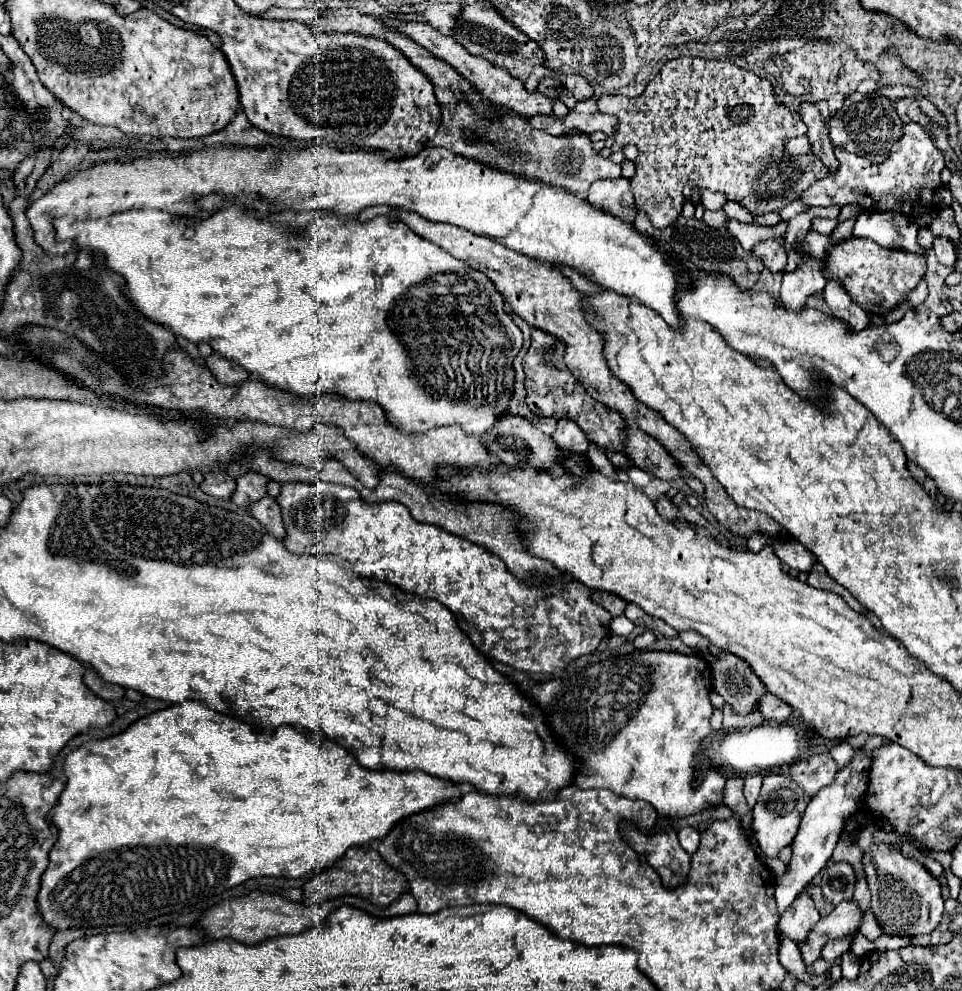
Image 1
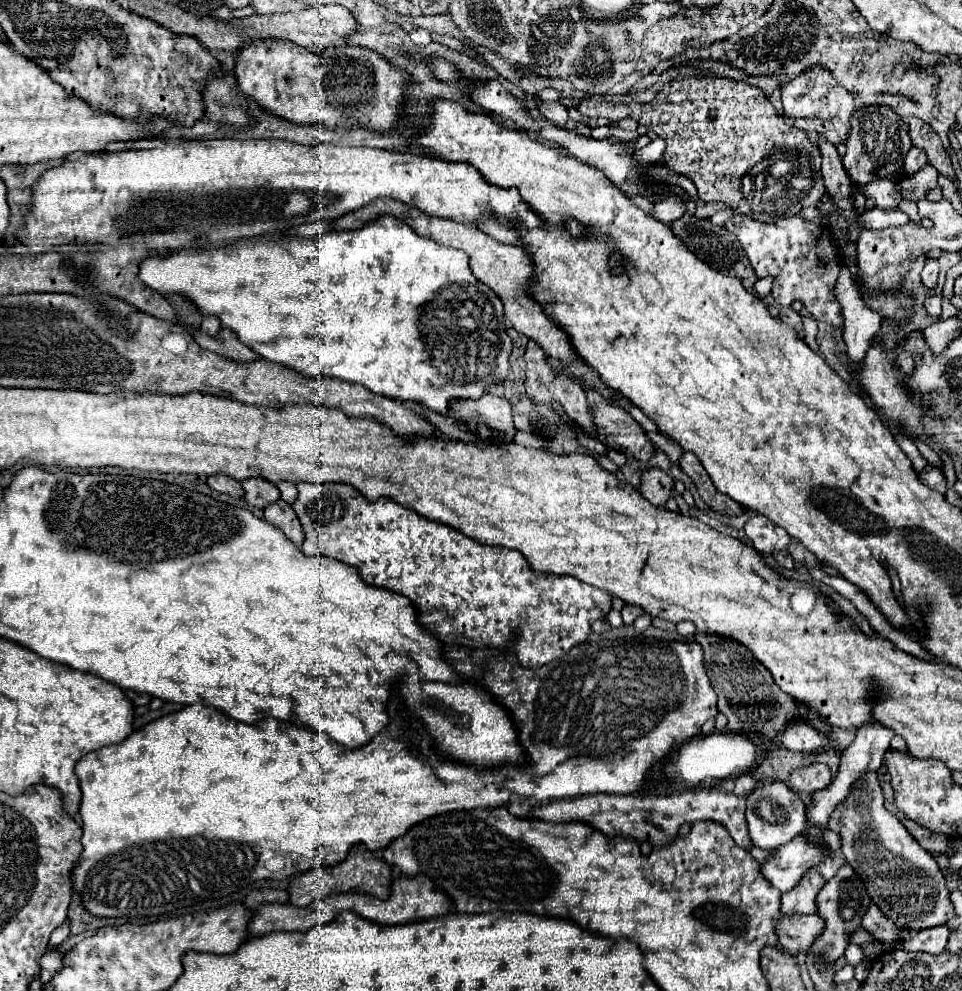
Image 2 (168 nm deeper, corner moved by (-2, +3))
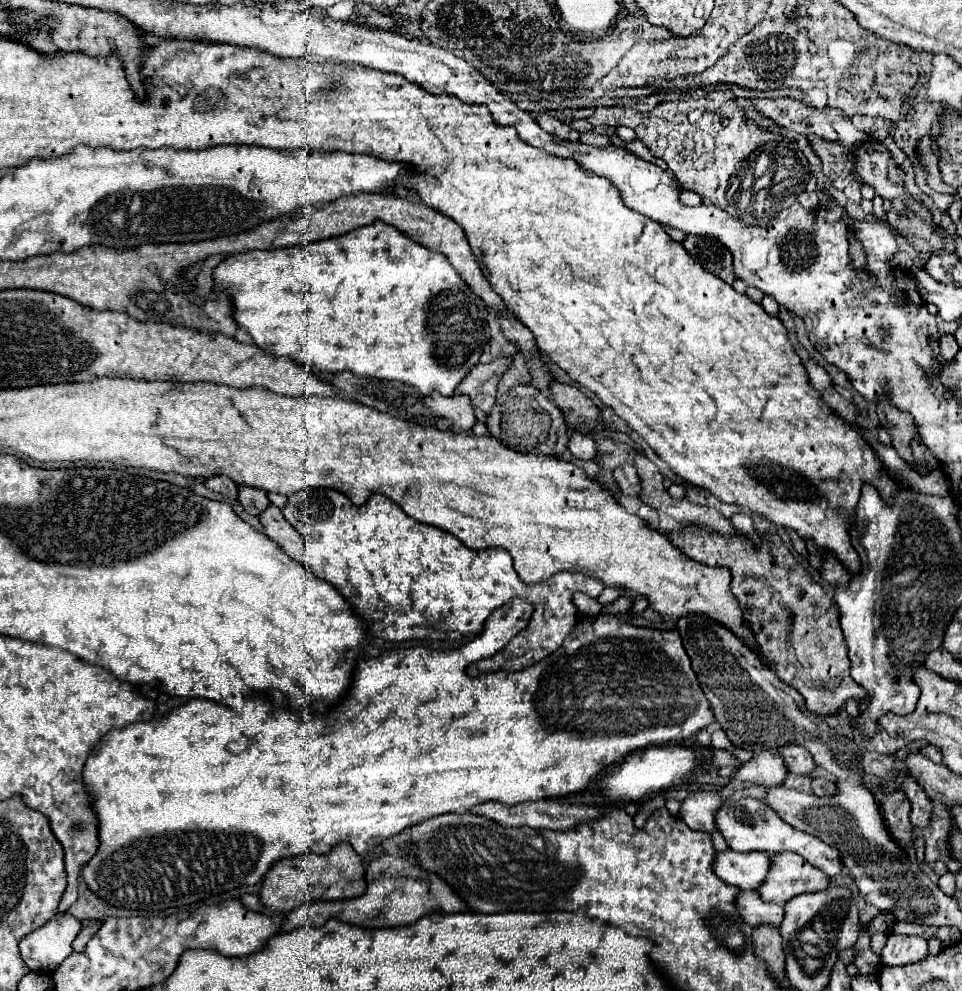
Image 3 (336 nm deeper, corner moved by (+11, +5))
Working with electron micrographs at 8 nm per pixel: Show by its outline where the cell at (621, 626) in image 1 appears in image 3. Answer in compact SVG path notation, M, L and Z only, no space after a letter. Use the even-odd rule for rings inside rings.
M584 593L572 595L572 603L576 605L576 609L578 609L578 613L580 613L582 617L596 617L596 615L600 615L600 611L602 611L602 605L600 605L596 599L592 599L592 597L584 595Z

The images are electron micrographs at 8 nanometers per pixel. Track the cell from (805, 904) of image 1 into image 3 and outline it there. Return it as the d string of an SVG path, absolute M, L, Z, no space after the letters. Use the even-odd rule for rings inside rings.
M776 853L768 879L764 879L758 893L764 901L784 905L802 893L816 893L830 887L830 877L812 867L796 853Z

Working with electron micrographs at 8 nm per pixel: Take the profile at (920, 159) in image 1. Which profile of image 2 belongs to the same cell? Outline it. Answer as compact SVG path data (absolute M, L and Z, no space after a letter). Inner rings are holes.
M911 147L909 155L905 157L905 163L903 163L903 173L905 173L905 177L915 175L915 173L917 173L921 167L925 167L927 163L929 163L929 161L927 161L925 151L919 149L919 147Z

